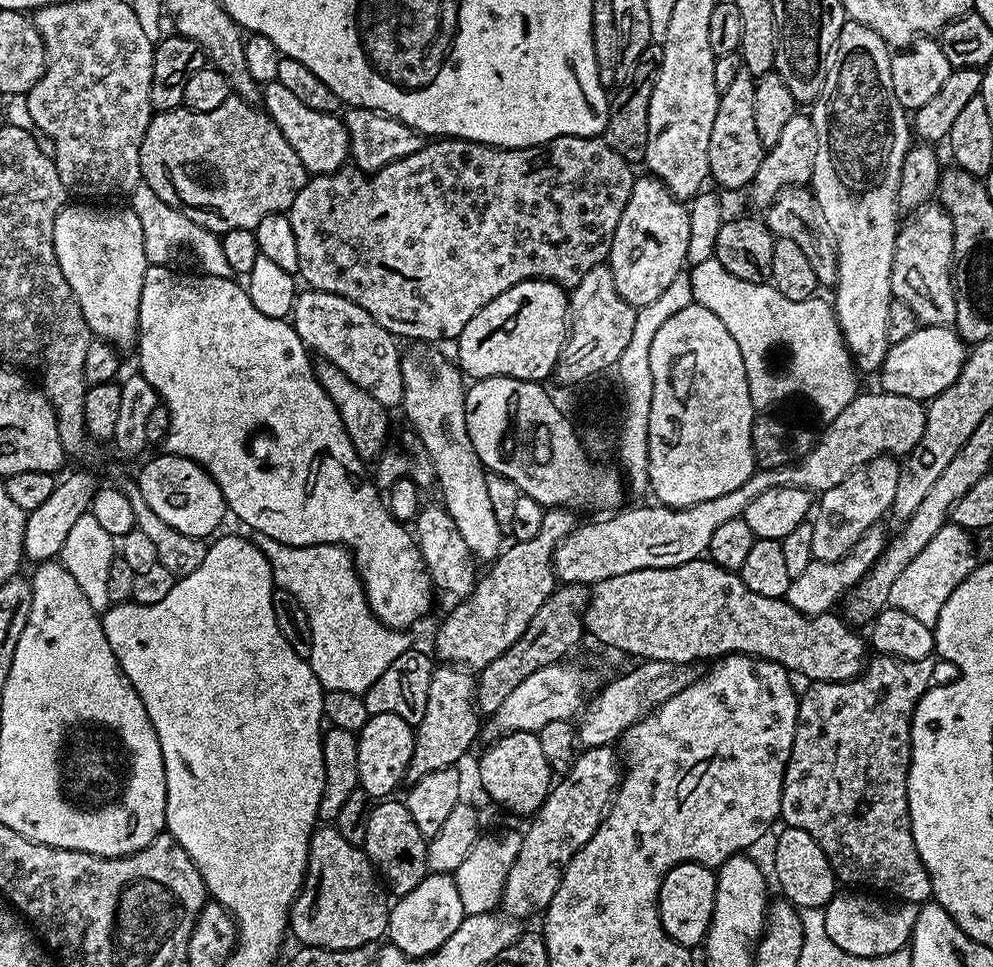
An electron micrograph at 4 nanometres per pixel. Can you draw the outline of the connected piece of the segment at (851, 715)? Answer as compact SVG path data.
M873 655L865 663L863 672L855 676L853 680L842 682L826 682L818 680L807 685L805 692L799 693L798 718L794 730L794 746L790 750L788 765L784 771L784 785L782 786L782 798L780 799L780 820L787 827L806 830L818 846L826 854L830 866L834 870L837 881L844 886L860 886L856 884L869 884L871 891L876 894L887 894L897 901L905 904L923 905L933 899L932 883L930 874L914 846L914 834L912 823L908 813L908 771L910 770L910 758L912 757L912 711L915 710L917 702L933 687L932 663L927 660L907 660L906 658L894 658L893 656Z

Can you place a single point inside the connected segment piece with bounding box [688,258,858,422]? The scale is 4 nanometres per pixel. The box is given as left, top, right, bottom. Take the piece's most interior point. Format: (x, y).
(786, 346)

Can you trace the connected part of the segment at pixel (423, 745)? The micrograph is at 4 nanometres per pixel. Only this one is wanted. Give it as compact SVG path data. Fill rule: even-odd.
M433 667L430 694L426 694L426 714L422 714L422 722L414 728L416 741L408 767L409 781L426 778L426 774L434 770L459 765L459 760L471 750L476 736L478 740L482 732L482 716L476 704L476 687L473 673L463 667Z

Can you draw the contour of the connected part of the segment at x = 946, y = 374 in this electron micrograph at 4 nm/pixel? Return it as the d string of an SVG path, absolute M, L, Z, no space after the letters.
M947 326L917 327L903 342L891 345L878 373L879 389L927 402L945 392L958 378L967 360L967 347L955 329Z

